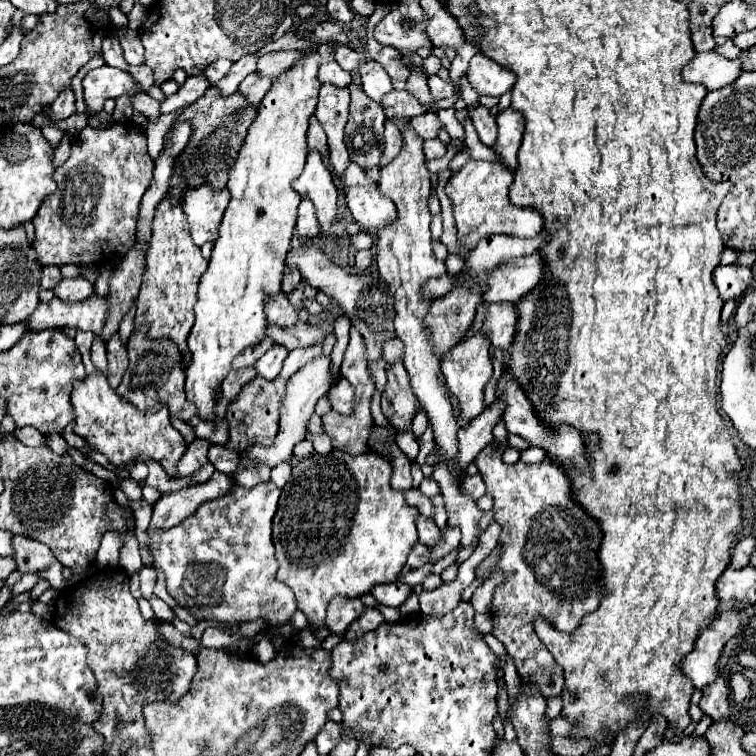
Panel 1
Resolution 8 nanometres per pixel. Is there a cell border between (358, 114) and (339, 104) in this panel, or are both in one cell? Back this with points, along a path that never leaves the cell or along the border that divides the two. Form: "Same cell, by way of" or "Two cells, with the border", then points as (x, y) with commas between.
Two cells, with the border (347, 87), (350, 92), (350, 106), (348, 111), (348, 122), (344, 129), (344, 143), (346, 144), (350, 156), (350, 161)

